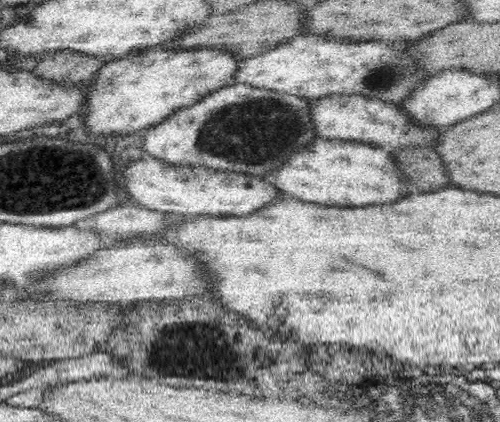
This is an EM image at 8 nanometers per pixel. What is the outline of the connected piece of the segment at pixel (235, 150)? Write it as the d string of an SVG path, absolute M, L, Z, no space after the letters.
M234 82L220 90L214 90L194 106L178 110L160 124L146 128L144 146L150 156L173 165L206 167L217 171L230 170L269 180L273 178L274 170L280 168L288 158L306 150L310 142L321 138L314 123L314 104L316 99Z

